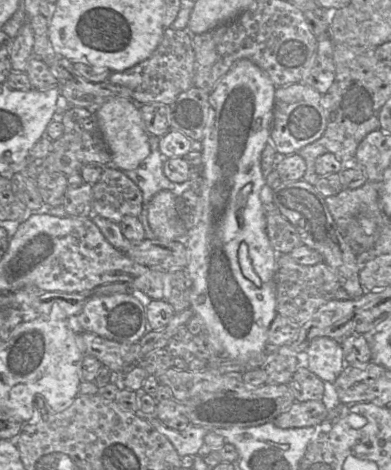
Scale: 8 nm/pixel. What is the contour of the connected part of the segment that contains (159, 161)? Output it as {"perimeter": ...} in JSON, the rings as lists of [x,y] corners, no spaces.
{"perimeter":[[[149,135],[151,153],[140,166],[124,173],[139,187],[143,196],[143,209],[137,217],[145,231],[145,238],[154,240],[155,234],[150,228],[147,219],[147,206],[152,198],[162,190],[168,190],[179,197],[183,192],[183,185],[170,181],[164,174],[165,158],[159,150],[160,138]]]}

